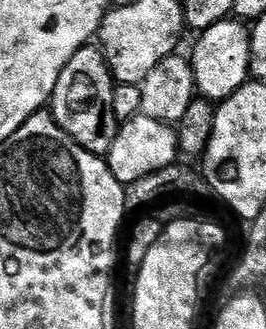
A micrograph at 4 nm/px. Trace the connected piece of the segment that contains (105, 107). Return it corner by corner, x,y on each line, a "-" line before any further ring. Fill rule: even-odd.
95,44
84,46
71,57
69,64
61,72
59,82
55,85
55,92
49,103
49,110
59,110
59,119
54,121
54,125
57,127
60,122
63,122
63,125
59,127
61,131
63,127
67,126
63,134
69,130
75,130
75,134
79,134
79,138
83,138
83,142
87,142
86,150
91,151
92,154
107,156
116,136
111,133
111,122
115,119
113,102
116,85
117,81
112,73
112,67
105,61
100,47

